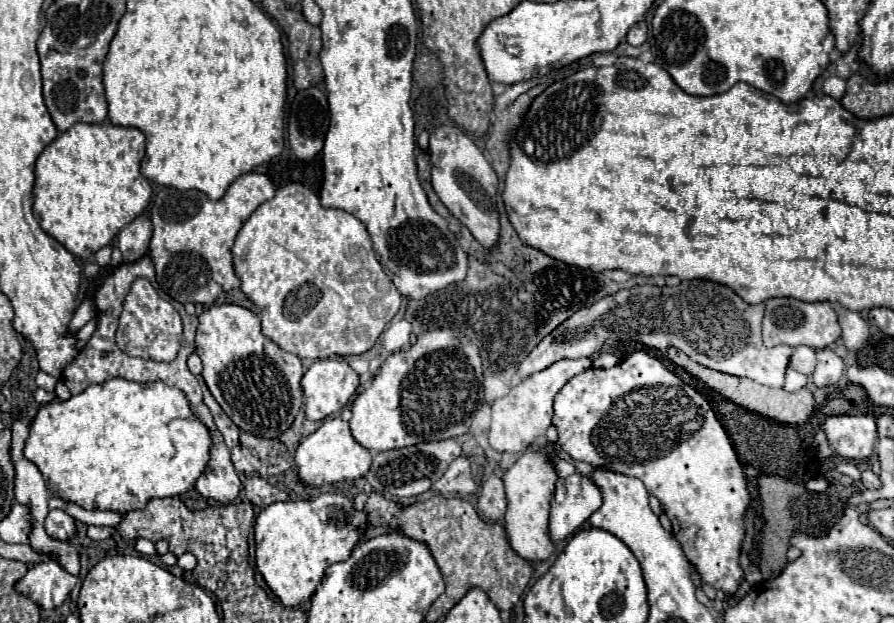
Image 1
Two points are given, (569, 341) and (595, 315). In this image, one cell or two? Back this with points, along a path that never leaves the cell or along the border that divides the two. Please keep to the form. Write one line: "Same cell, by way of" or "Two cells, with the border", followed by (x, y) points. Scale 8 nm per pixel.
Same cell, by way of (581, 329)

